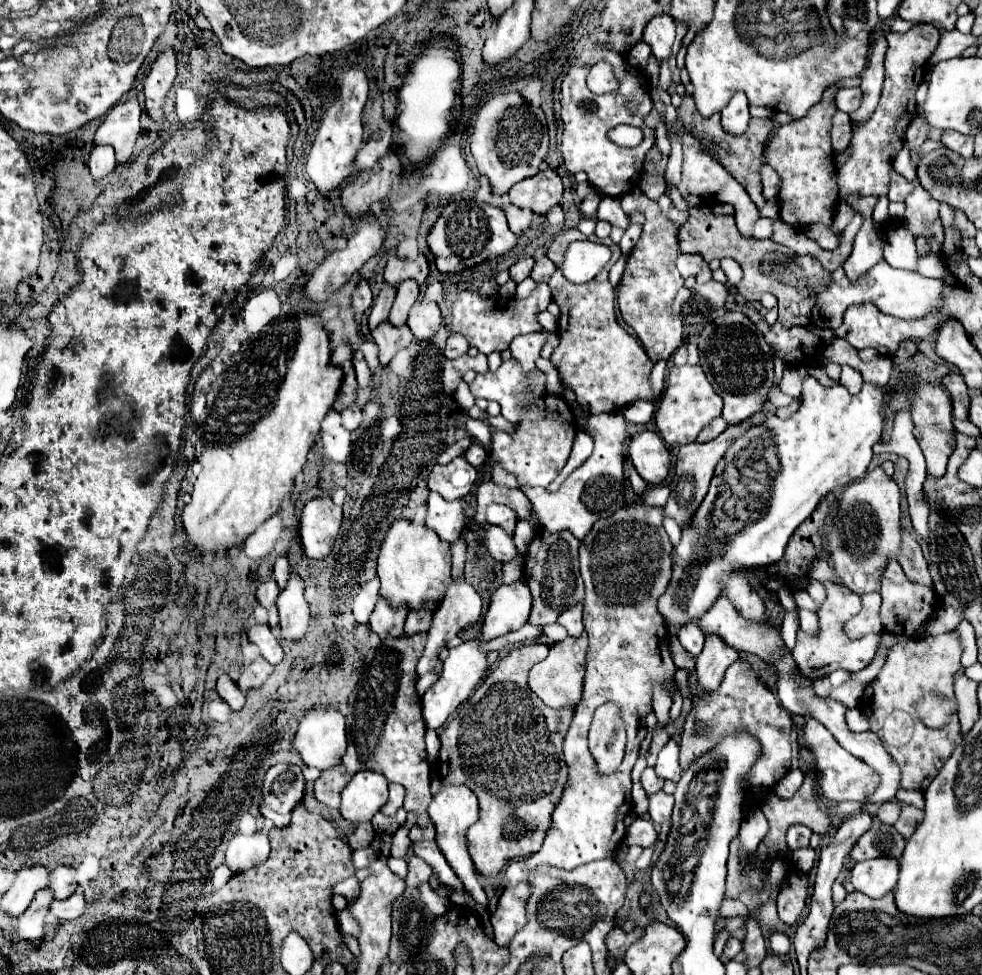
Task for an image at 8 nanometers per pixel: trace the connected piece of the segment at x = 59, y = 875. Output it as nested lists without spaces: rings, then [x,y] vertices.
[[[58,866],[50,872],[50,888],[54,890],[54,898],[66,900],[76,890],[76,872],[70,866]]]

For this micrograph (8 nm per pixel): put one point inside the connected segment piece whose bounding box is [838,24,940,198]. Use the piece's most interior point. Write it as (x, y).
(875, 143)

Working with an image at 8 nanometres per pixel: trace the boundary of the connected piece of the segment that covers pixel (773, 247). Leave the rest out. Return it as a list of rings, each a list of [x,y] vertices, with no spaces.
[[[708,208],[690,210],[690,220],[680,226],[680,250],[684,254],[700,254],[704,262],[726,256],[734,258],[744,270],[744,276],[736,286],[738,292],[746,300],[760,300],[760,296],[766,292],[774,294],[778,298],[778,320],[784,326],[806,326],[812,316],[816,294],[830,284],[830,272],[824,270],[816,258],[798,256],[788,246],[772,240],[744,238],[734,224],[734,216],[720,216]]]

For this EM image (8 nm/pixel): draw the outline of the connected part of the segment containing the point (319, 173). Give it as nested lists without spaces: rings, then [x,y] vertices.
[[[350,68],[344,72],[344,82],[340,86],[338,102],[332,104],[324,118],[320,120],[316,138],[312,142],[310,154],[306,158],[306,174],[314,182],[320,194],[328,194],[336,190],[354,174],[354,158],[362,144],[362,108],[368,98],[368,80],[366,74],[358,68]]]

